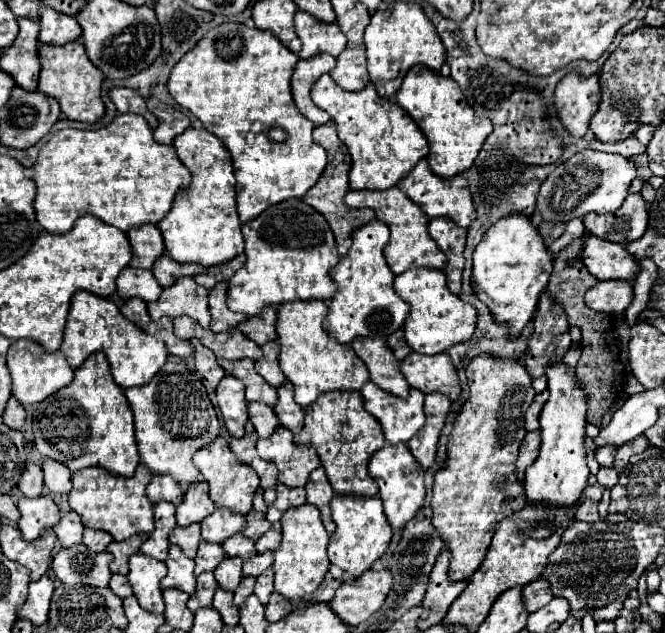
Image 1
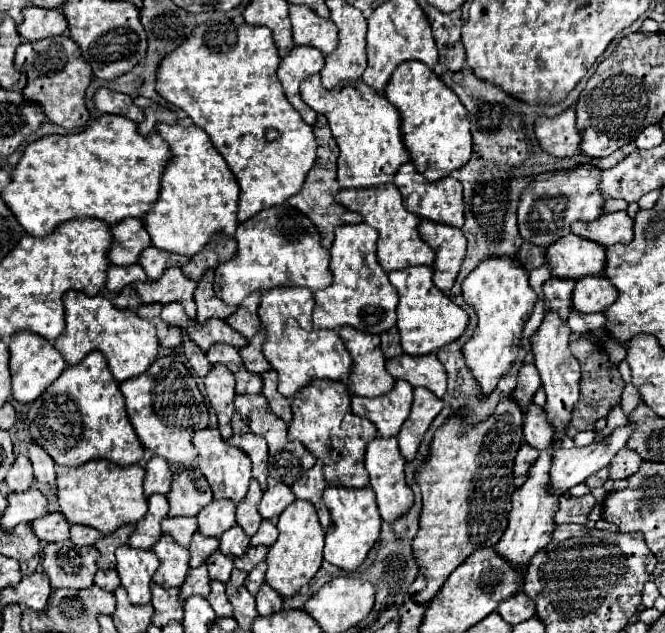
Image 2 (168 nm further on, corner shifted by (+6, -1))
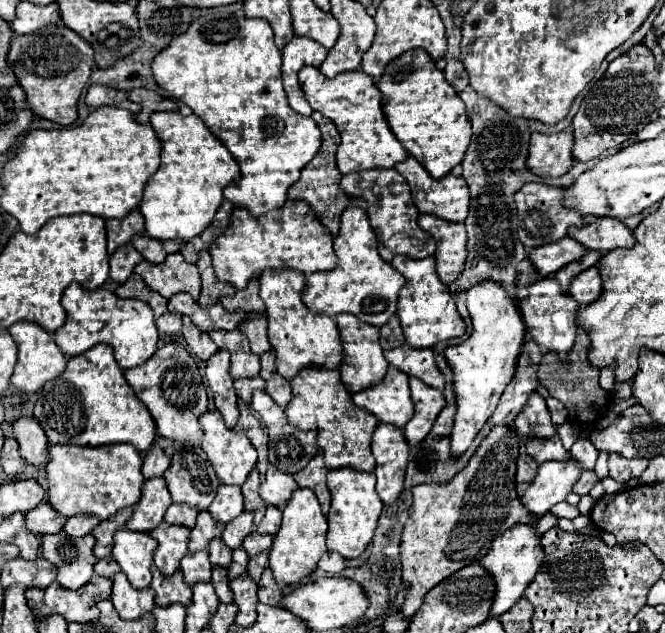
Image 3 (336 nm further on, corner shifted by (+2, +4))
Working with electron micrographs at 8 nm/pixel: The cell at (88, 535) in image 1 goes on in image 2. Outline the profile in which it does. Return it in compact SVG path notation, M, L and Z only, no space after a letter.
M71 526L71 540L77 546L93 546L101 538L101 532L89 526Z

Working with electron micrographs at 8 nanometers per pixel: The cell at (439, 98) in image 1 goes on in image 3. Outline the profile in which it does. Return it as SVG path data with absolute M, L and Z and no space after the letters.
M411 49L395 57L377 81L377 89L381 91L391 131L435 179L441 179L461 163L471 139L465 105L425 49Z

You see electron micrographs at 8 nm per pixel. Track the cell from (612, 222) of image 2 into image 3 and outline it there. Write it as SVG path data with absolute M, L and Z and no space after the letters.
M597 219L585 227L571 227L569 237L579 241L585 249L607 253L617 247L633 247L635 239L631 231L619 219Z

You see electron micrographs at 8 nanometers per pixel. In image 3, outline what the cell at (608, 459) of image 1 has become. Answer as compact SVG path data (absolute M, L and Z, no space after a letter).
M583 471L581 477L577 479L577 483L573 485L573 493L577 493L579 497L583 497L583 495L587 495L587 493L591 491L591 487L593 487L597 481L599 481L599 479L597 479L595 471Z

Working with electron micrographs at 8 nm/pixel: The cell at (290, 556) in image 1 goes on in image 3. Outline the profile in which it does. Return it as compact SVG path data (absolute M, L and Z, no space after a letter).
M297 489L283 509L281 527L269 551L269 567L279 585L299 583L303 577L315 571L317 561L327 551L325 533L327 533L327 517L321 513L317 495L311 489Z

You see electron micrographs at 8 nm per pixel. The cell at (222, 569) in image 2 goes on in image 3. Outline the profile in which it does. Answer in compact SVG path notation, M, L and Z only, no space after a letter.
M213 539L209 543L209 553L211 553L211 563L213 565L229 567L229 563L231 563L231 549L225 547L225 543L221 543L221 539Z

